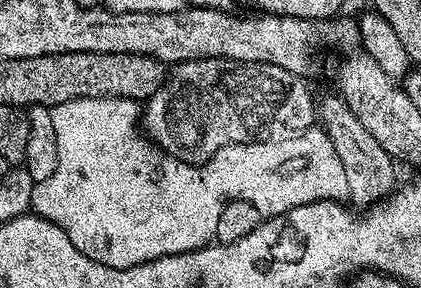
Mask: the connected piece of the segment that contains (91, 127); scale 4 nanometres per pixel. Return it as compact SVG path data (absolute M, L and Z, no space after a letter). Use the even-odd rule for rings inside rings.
M129 99L127 103L110 103L110 113L106 119L102 115L106 113L84 113L88 109L62 109L56 113L56 119L51 119L51 123L56 125L54 129L55 142L58 148L58 164L54 169L54 174L48 179L35 182L32 186L31 203L33 212L50 221L66 232L78 251L86 255L87 258L94 259L103 266L114 267L115 269L125 269L140 265L143 262L153 261L154 258L176 256L180 253L188 253L190 250L203 249L205 245L215 240L217 233L219 216L226 207L226 203L231 201L245 201L254 203L258 207L261 218L277 217L294 207L302 207L306 203L315 201L348 201L348 184L346 183L346 171L342 167L342 159L338 159L338 151L334 151L334 143L330 143L328 134L323 128L313 127L294 137L284 137L280 141L251 141L241 145L227 145L216 152L210 160L200 164L185 161L183 158L172 157L165 153L155 142L149 141L145 136L136 134L137 127L140 127L142 111L137 100Z

